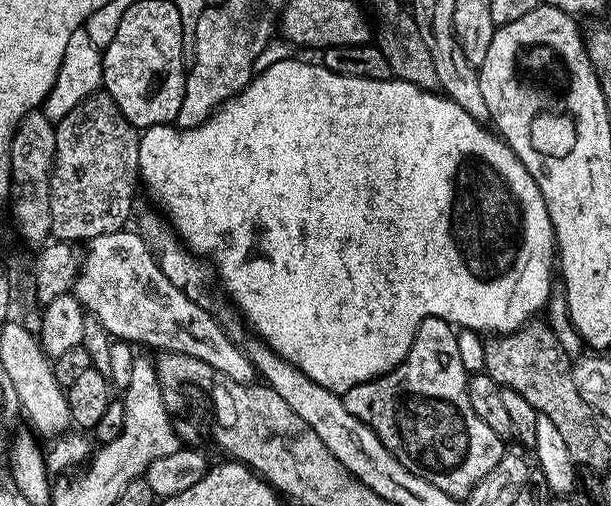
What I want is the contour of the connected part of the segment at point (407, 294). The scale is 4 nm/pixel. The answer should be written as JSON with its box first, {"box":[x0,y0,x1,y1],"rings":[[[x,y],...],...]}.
{"box":[139,59,557,393],"rings":[[[279,59],[271,63],[263,72],[252,78],[244,91],[238,91],[232,99],[228,99],[222,107],[212,111],[207,120],[200,127],[180,127],[178,125],[164,125],[161,127],[149,127],[142,132],[139,144],[139,174],[141,183],[144,183],[153,194],[159,198],[159,203],[164,207],[166,218],[169,220],[174,232],[200,257],[206,257],[214,274],[223,282],[227,295],[232,304],[237,308],[240,316],[245,320],[246,326],[251,327],[256,336],[268,343],[279,356],[289,361],[293,366],[305,373],[317,385],[325,389],[342,393],[348,391],[353,385],[367,383],[370,379],[378,379],[381,375],[388,375],[400,361],[409,353],[413,345],[413,337],[425,317],[441,317],[446,323],[459,329],[490,333],[492,336],[508,335],[511,331],[517,331],[524,327],[528,321],[539,311],[542,312],[553,294],[551,288],[551,274],[557,271],[557,248],[555,245],[555,230],[550,223],[549,209],[545,209],[545,197],[541,197],[541,189],[537,189],[537,181],[525,169],[525,165],[515,155],[515,150],[494,130],[486,131],[484,124],[478,119],[469,117],[461,105],[457,105],[442,93],[435,91],[423,91],[415,83],[406,83],[403,79],[362,79],[352,75],[342,75],[324,67],[322,62],[306,63],[303,59]]]}

